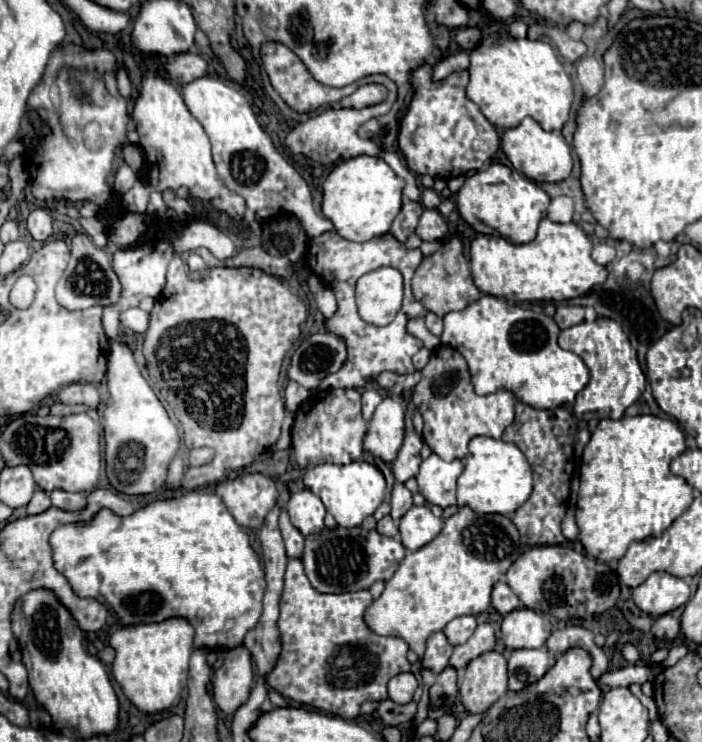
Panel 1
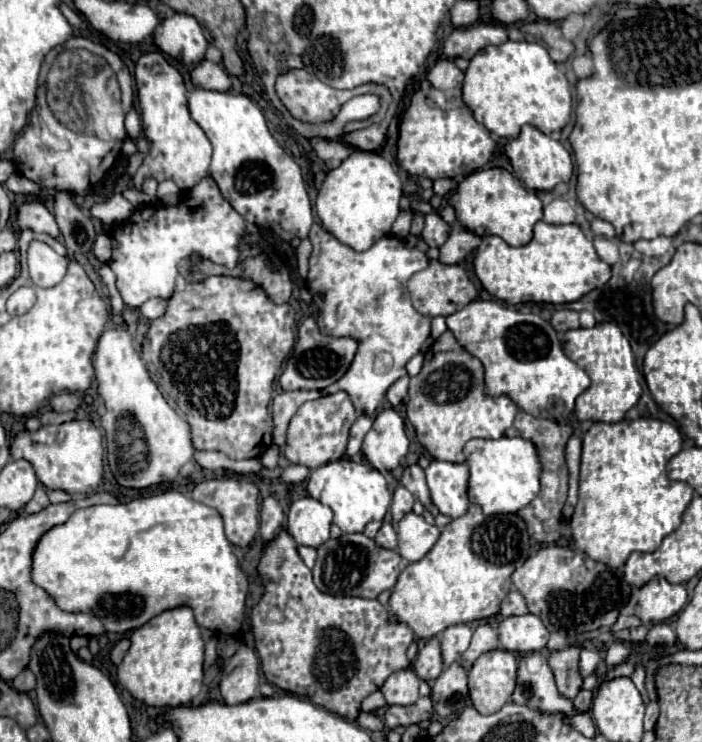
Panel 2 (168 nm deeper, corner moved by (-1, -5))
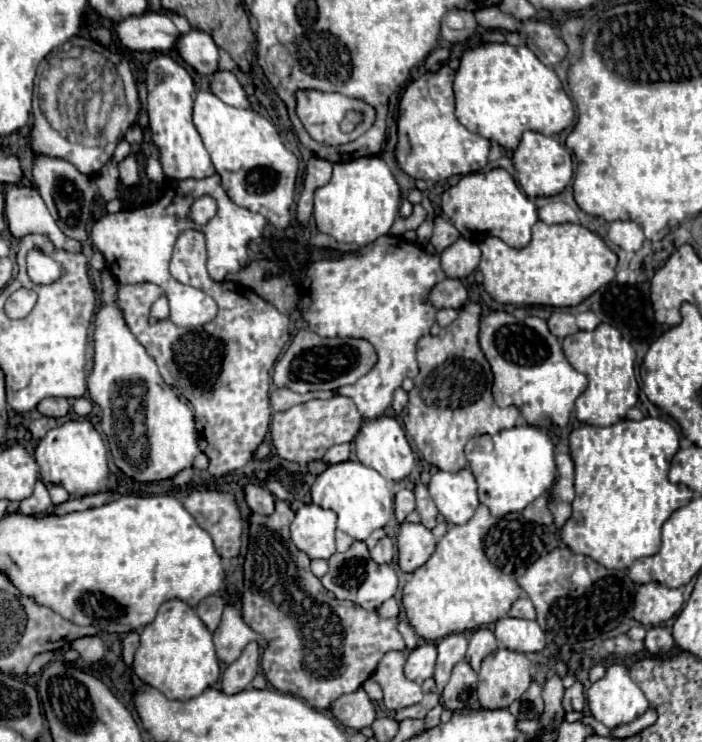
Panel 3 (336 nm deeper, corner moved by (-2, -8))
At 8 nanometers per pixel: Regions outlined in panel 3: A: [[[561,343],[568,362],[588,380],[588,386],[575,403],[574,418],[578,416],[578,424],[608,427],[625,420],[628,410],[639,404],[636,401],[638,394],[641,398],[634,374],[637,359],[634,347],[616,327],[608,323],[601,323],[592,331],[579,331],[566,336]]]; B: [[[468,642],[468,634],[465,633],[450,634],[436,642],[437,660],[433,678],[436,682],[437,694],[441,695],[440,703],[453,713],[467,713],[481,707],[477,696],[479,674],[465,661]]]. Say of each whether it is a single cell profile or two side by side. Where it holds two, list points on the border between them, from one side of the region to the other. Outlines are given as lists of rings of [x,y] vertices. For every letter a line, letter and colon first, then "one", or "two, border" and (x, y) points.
A: one
B: two, border (464, 661), (461, 660), (451, 670), (441, 695)

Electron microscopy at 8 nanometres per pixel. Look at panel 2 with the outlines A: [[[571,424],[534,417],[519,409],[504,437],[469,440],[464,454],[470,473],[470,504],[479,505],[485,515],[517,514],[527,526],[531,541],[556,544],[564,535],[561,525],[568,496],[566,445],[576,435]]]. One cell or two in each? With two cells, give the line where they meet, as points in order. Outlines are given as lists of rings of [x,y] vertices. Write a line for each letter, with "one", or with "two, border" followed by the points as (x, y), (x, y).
A: two, border (505, 436), (520, 436), (528, 440), (536, 449), (541, 468), (538, 492), (517, 513)

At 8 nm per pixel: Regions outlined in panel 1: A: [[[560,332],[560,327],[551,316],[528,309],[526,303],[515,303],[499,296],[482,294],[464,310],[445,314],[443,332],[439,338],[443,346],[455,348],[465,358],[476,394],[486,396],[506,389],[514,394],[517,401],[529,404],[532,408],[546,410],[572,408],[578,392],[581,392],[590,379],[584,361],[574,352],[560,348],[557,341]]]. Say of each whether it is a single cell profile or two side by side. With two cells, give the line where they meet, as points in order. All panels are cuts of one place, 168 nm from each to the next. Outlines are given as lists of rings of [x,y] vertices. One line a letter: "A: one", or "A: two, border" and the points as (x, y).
A: one

